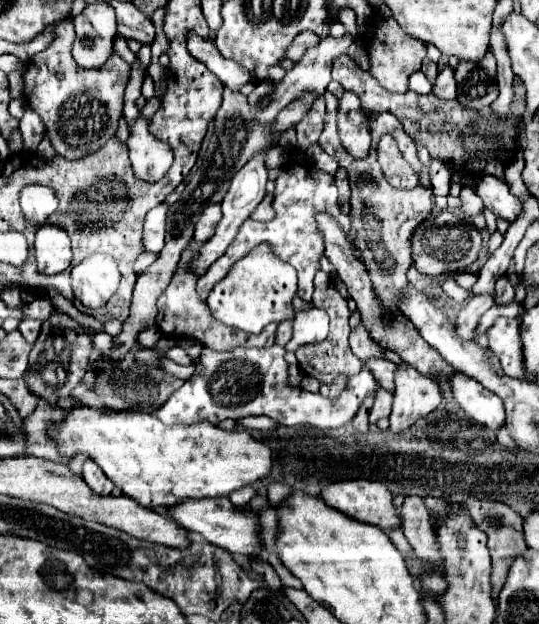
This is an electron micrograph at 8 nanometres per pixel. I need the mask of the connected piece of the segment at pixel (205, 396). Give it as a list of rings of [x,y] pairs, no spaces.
[[[272,345],[266,349],[234,349],[232,353],[204,349],[194,377],[186,381],[162,409],[158,409],[156,417],[166,425],[190,425],[198,421],[210,421],[212,425],[216,425],[224,419],[266,415],[278,425],[286,427],[332,429],[350,423],[364,397],[372,391],[378,391],[378,383],[368,369],[352,375],[346,389],[340,393],[340,397],[336,397],[336,401],[322,397],[320,393],[290,389],[288,385],[276,381],[276,367],[278,363],[284,363],[284,353],[284,347],[280,345]]]

